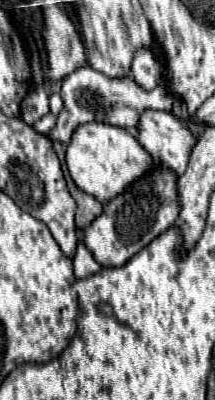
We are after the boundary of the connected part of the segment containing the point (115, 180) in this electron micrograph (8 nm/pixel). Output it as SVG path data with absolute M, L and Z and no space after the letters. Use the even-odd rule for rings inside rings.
M89 122L81 124L73 130L71 142L65 150L65 162L67 170L77 184L79 190L95 196L99 202L111 200L111 196L117 196L131 184L131 180L137 180L147 172L147 168L153 168L153 158L139 148L139 142L135 136L131 136L125 128L103 124L103 122Z

